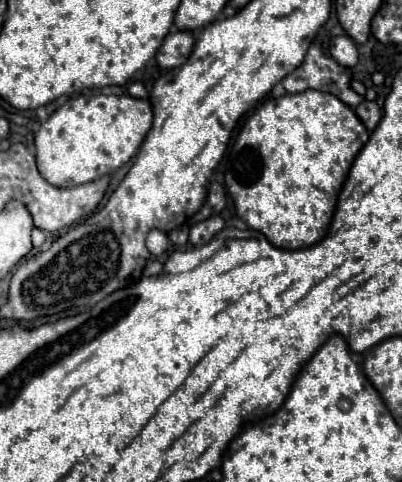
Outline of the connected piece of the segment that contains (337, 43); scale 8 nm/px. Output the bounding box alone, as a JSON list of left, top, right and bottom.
[330,36,358,68]

